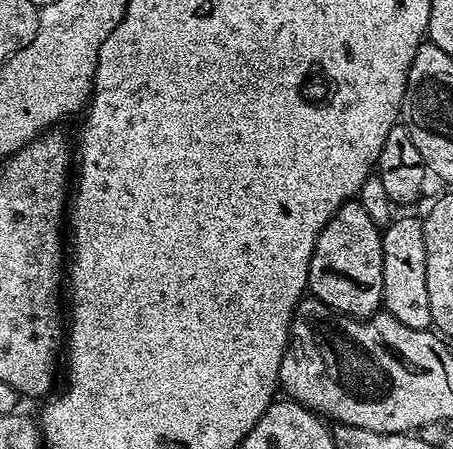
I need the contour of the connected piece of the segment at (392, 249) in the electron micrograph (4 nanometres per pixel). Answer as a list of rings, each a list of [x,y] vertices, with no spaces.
[[[413,217],[394,219],[384,226],[383,247],[383,309],[399,323],[416,329],[432,326],[431,302],[427,300],[427,243],[423,239],[423,224]]]

